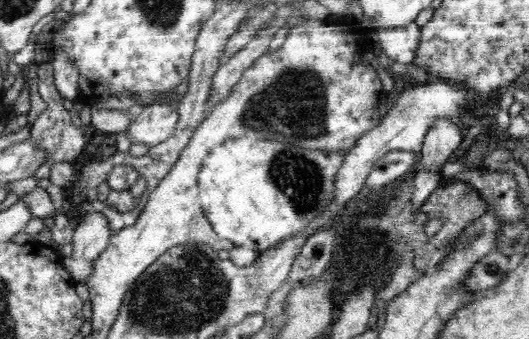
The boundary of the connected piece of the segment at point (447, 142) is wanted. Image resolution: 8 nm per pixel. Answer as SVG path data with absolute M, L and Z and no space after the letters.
M435 118L435 122L429 126L423 142L423 158L419 166L423 168L437 168L441 174L441 166L449 160L453 160L453 152L463 142L465 132L449 118Z

